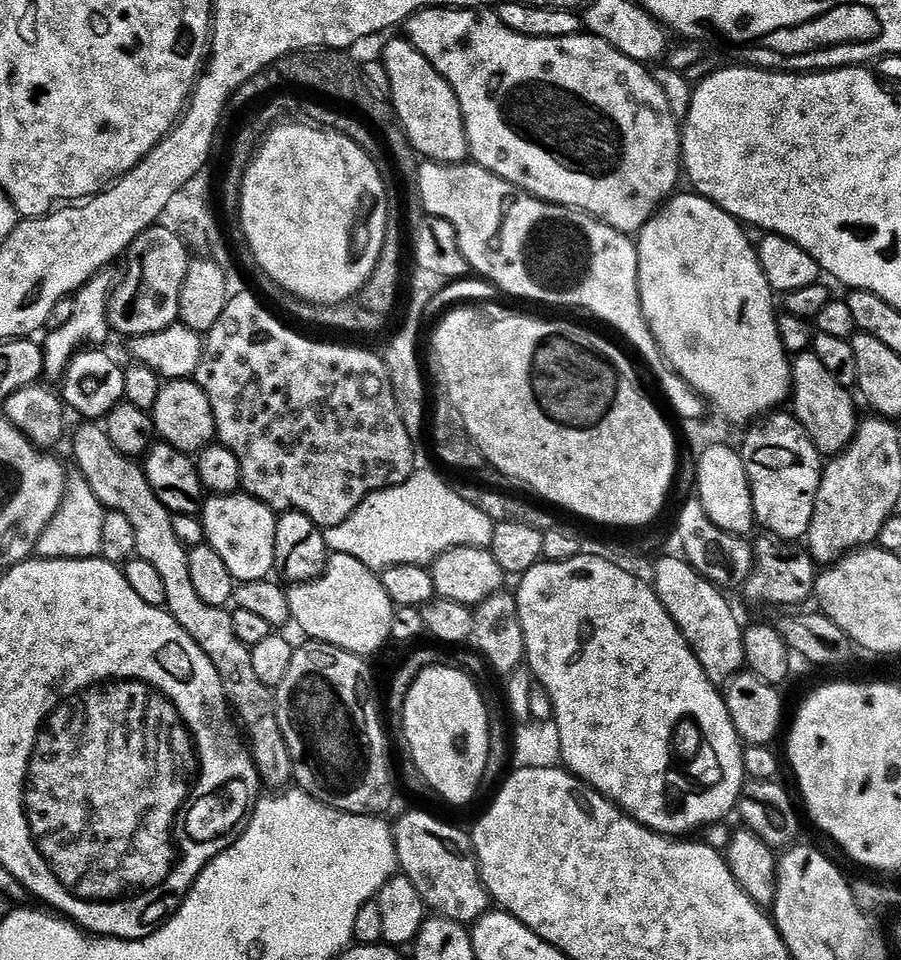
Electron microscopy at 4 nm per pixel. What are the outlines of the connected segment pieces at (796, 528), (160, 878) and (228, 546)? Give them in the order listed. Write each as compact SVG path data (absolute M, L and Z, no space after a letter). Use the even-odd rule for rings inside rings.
M780 410L765 415L755 426L749 427L742 455L746 479L752 486L756 524L779 540L800 542L807 537L810 522L814 518L822 475L822 457L804 427L796 421L795 415L785 412Z
M117 680L93 686L83 693L84 705L80 708L80 721L68 720L64 724L64 732L60 732L48 744L48 754L37 755L24 768L21 781L20 805L24 815L28 840L32 840L32 848L36 848L36 856L44 860L44 868L52 872L52 880L72 896L72 900L80 900L80 904L88 904L88 908L101 908L106 900L122 900L133 896L135 900L144 900L144 896L152 896L152 892L160 892L160 888L168 888L168 880L180 872L178 866L168 866L168 836L170 829L175 828L172 812L187 805L188 783L193 783L194 773L198 768L198 752L194 747L194 736L184 717L162 693L154 691L141 680Z
M233 494L230 496L209 495L202 504L202 516L204 512L204 536L203 539L213 548L218 550L222 562L226 562L226 568L239 583L254 582L255 580L267 580L277 571L276 566L276 522L277 513L267 508L260 500L247 494Z

